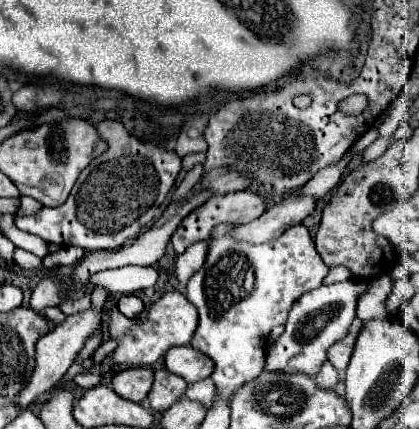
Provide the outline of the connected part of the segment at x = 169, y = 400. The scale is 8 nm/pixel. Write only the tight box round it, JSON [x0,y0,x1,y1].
[149,370,187,412]

